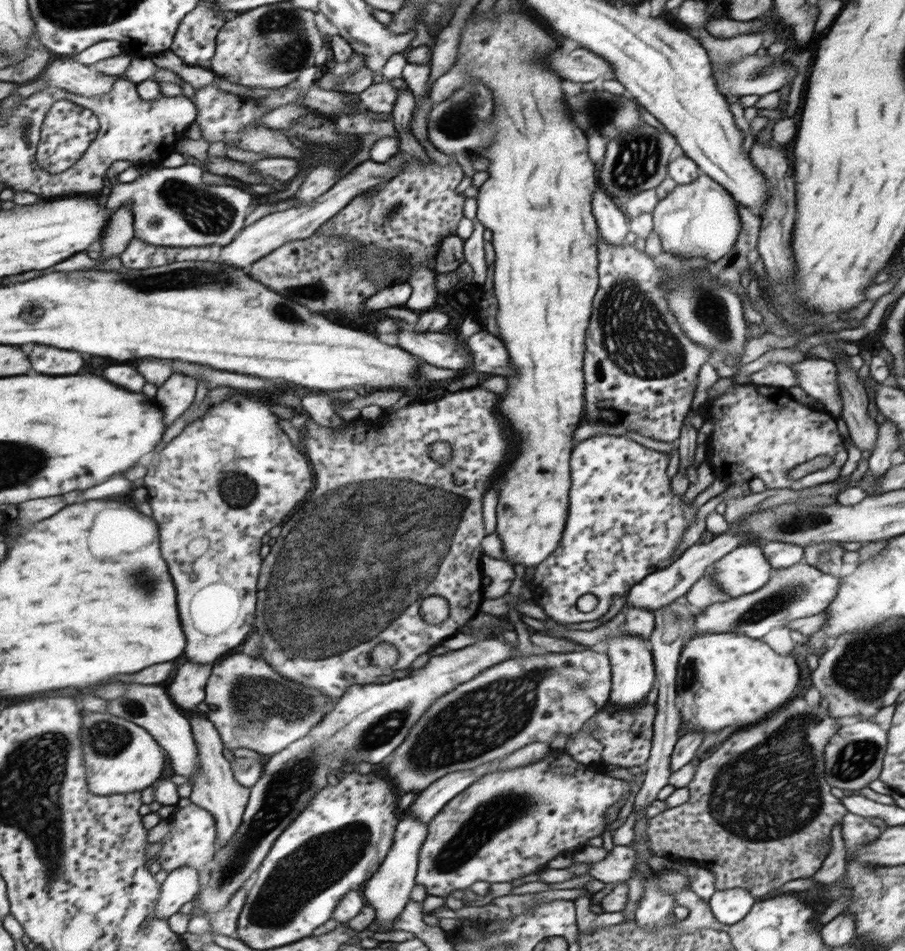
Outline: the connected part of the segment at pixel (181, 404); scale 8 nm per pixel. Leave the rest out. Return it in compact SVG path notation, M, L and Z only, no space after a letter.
M173 374L163 388L159 388L159 404L165 410L165 426L167 429L175 424L177 418L181 418L191 404L195 402L195 394L199 388L199 382L195 378Z

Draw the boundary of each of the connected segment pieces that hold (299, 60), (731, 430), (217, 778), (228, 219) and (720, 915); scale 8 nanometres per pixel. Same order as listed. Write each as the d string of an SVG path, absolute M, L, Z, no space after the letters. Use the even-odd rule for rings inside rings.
M278 2L249 9L229 17L217 36L216 56L212 58L211 71L233 84L249 88L276 89L292 84L301 70L316 66L324 51L324 37L315 24L315 11L295 8L293 2Z
M732 383L721 394L712 396L708 393L710 389L707 388L702 418L713 422L711 435L705 443L705 461L713 470L713 478L720 476L728 486L759 477L766 489L808 489L837 478L845 462L845 448L837 434L835 420L827 413L819 414L813 406L797 403L783 387ZM815 456L829 456L831 463L799 479L789 479L787 474L791 468Z
M198 712L186 713L190 718L197 745L199 745L199 757L201 757L201 768L193 776L192 792L189 796L191 802L205 807L217 820L218 840L220 846L227 846L243 824L245 810L249 804L252 787L243 786L235 775L235 770L230 760L223 756L223 739L220 731L206 715Z
M187 163L178 168L154 168L146 175L136 177L132 182L118 181L108 185L108 188L112 189L105 207L113 213L125 206L124 203L131 200L132 196L133 200L141 196L142 204L133 204L135 228L137 234L141 234L139 238L155 246L229 246L246 228L247 208L253 204L253 196L251 192L245 192L241 187L233 185L207 185L203 182L203 174L199 166Z
M743 888L717 890L707 900L711 914L721 924L731 925L739 922L749 912L755 897Z

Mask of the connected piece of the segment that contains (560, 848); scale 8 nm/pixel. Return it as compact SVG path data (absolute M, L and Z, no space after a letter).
M552 751L545 754L539 762L521 766L513 770L490 770L485 773L481 778L472 782L468 787L465 787L459 794L456 794L451 800L448 800L430 820L428 824L428 837L424 840L424 846L419 851L419 868L416 869L416 884L423 886L427 895L447 897L451 890L464 890L471 886L473 882L486 882L488 885L492 882L507 882L512 881L514 878L521 878L526 874L531 874L535 870L539 870L545 862L549 862L551 858L555 858L557 854L564 855L565 850L571 852L577 846L583 846L587 840L593 836L599 836L605 826L605 812L617 804L619 800L623 800L623 796L630 791L631 785L629 781L609 778L603 776L602 773L591 772L591 770L583 770L582 764L577 764L575 758L571 758L569 754L563 751Z

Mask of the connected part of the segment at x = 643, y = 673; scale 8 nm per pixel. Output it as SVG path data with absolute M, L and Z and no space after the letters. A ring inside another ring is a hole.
M620 634L620 636L603 638L592 649L605 652L612 665L612 684L608 703L615 707L625 707L644 702L656 678L655 670L653 670L653 657L645 646L645 640Z

